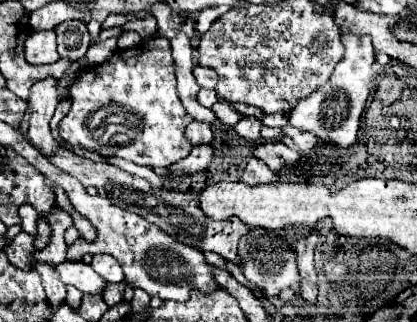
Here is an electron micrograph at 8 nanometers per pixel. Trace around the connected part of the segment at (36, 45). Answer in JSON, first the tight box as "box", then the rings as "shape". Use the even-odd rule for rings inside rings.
{"box":[25,31,57,65],"shape":[[[33,31],[25,41],[25,57],[29,63],[45,65],[55,63],[57,57],[57,43],[53,31]]]}

